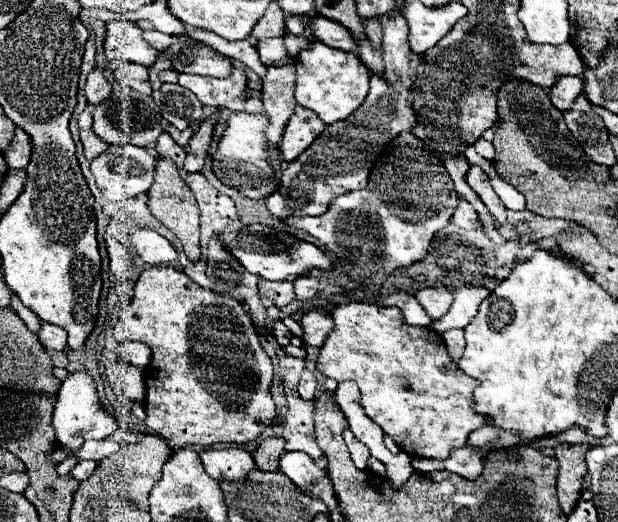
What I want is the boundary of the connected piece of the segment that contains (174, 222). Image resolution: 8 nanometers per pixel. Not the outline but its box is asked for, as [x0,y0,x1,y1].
[148,158,200,262]

